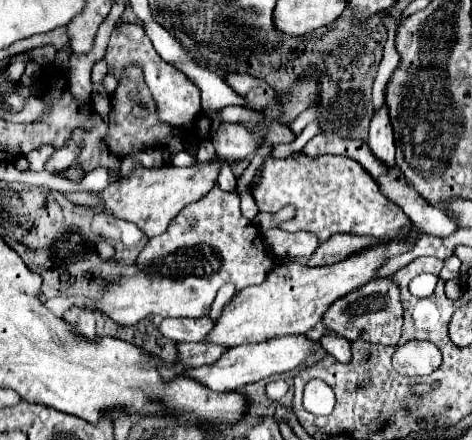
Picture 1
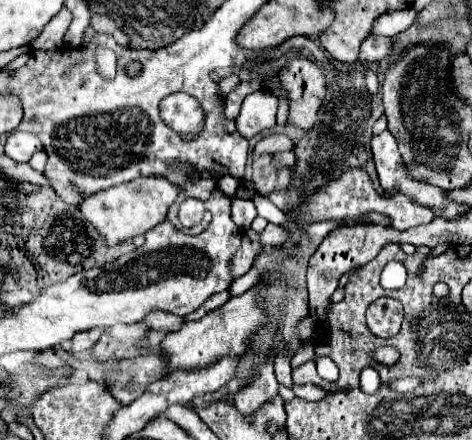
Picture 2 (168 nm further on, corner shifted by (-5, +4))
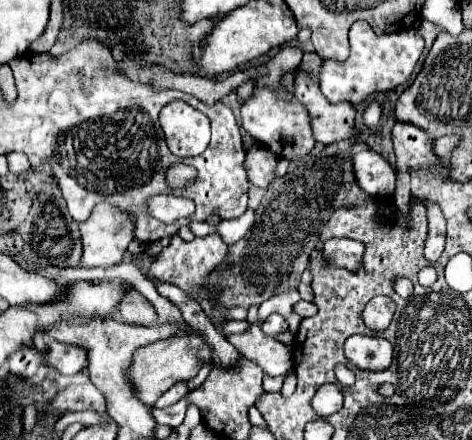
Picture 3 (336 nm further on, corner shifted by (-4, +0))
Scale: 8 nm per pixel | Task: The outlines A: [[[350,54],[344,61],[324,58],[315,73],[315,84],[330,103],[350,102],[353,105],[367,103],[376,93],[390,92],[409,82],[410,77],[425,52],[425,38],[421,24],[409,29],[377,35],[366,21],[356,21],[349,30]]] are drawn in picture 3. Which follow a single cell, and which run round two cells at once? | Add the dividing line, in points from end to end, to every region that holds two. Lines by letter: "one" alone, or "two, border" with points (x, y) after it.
A: one

